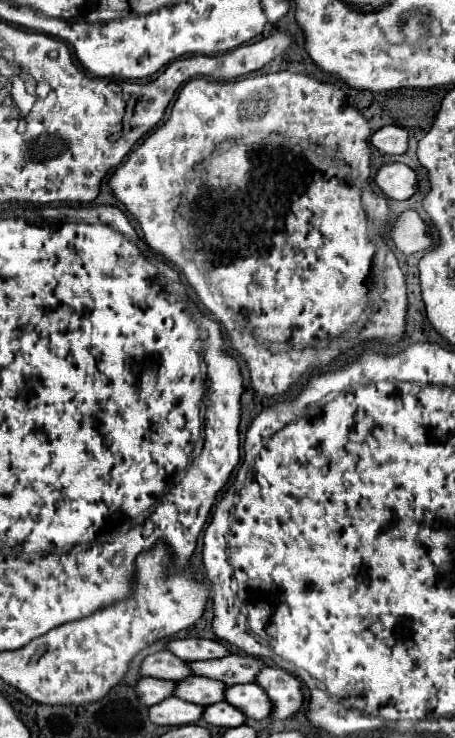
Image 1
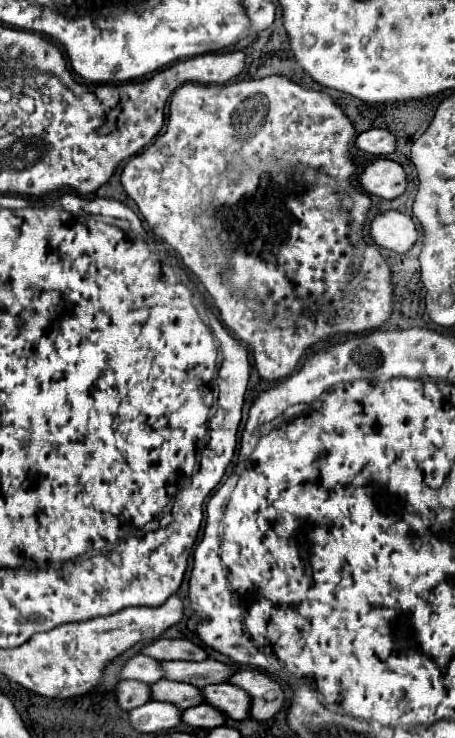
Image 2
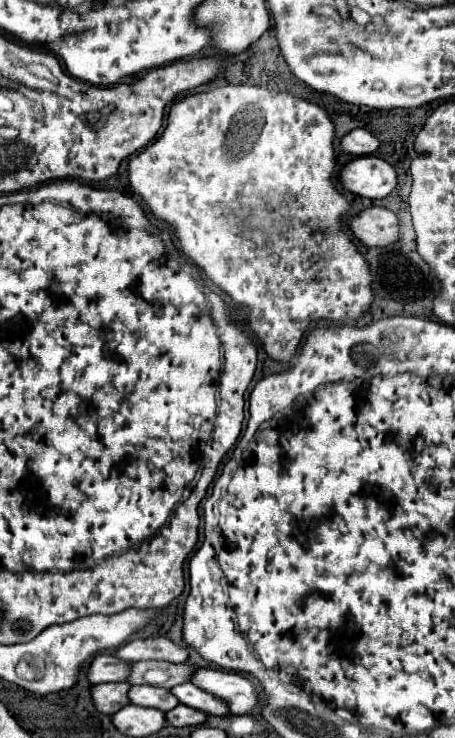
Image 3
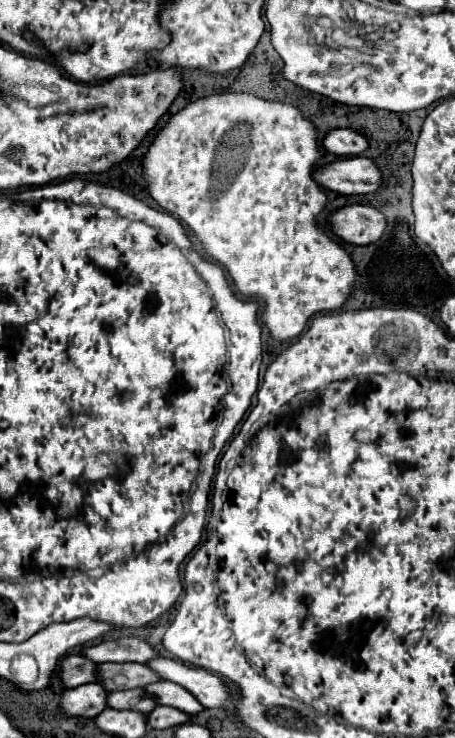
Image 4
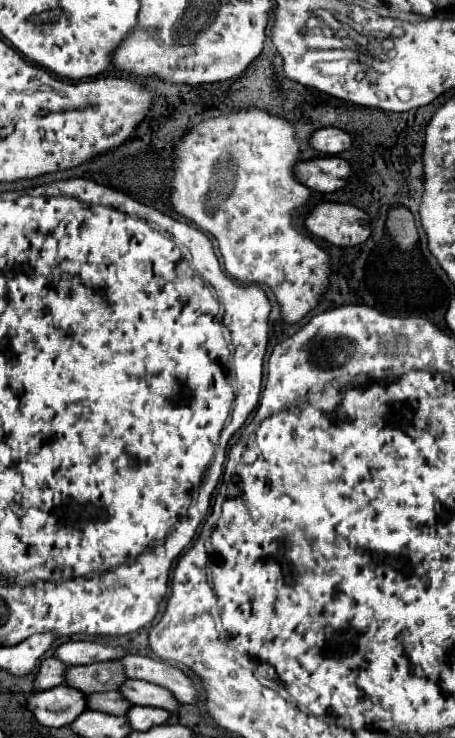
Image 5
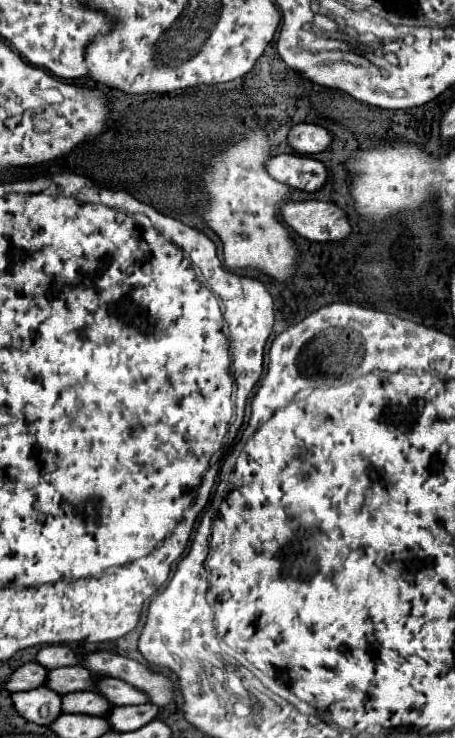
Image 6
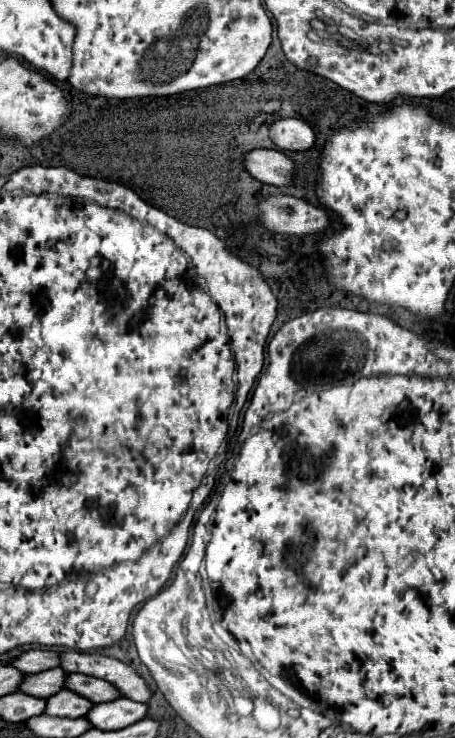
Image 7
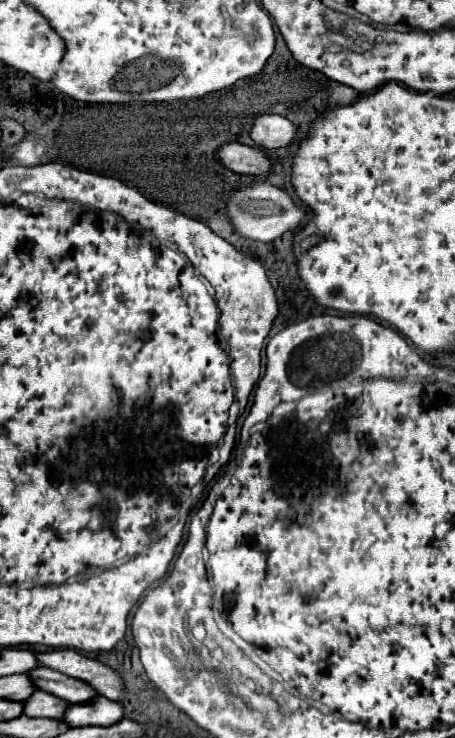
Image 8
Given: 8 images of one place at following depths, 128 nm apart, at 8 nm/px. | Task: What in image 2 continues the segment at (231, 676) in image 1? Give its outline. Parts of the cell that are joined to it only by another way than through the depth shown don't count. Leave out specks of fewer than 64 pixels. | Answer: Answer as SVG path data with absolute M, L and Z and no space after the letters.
M206 658L202 662L160 662L164 678L174 682L186 682L192 686L206 686L206 684L220 684L226 674L234 672L234 666L216 662Z

